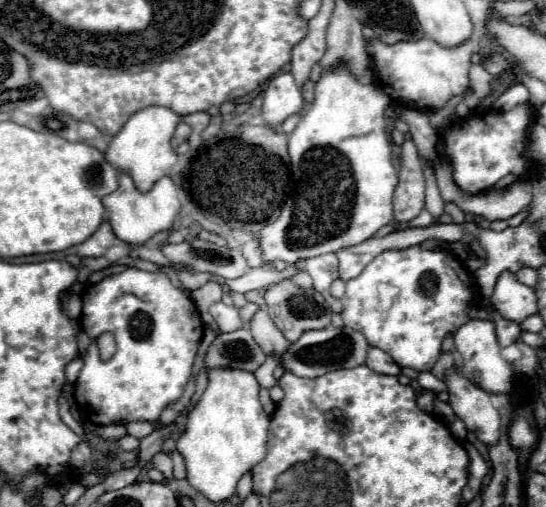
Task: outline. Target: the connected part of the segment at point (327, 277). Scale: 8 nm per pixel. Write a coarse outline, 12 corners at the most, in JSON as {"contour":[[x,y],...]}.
{"contour":[[335,253],[307,259],[313,287],[327,297],[339,277]]}

